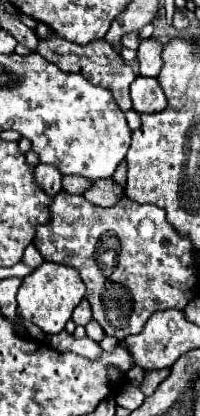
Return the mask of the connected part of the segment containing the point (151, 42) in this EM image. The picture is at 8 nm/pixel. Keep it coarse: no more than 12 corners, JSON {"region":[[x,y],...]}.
{"region":[[148,37],[138,47],[140,75],[156,77],[164,45]]}

